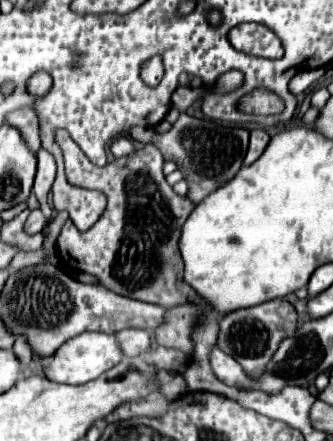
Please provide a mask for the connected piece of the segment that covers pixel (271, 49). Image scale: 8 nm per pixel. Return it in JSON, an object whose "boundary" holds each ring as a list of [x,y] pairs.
{"boundary":[[[238,24],[228,32],[228,40],[236,50],[262,58],[282,58],[284,49],[278,36],[262,24]]]}

